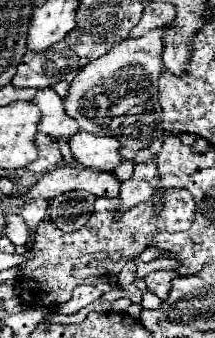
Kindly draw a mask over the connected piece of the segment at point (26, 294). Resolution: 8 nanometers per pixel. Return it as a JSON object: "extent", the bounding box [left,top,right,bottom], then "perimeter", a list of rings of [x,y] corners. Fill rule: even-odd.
{"extent":[20,189,194,309],"perimeter":[[[166,189],[162,199],[160,211],[154,211],[152,201],[138,203],[128,211],[120,209],[120,199],[104,199],[98,197],[94,202],[94,213],[80,231],[72,235],[64,235],[64,231],[57,230],[51,221],[43,221],[37,227],[35,244],[30,249],[30,257],[26,263],[20,265],[20,299],[28,307],[42,307],[54,309],[60,303],[72,299],[72,291],[76,285],[92,285],[102,293],[112,291],[118,285],[118,273],[126,261],[138,257],[150,239],[154,239],[162,231],[186,231],[194,221],[194,199],[186,189]]]}

